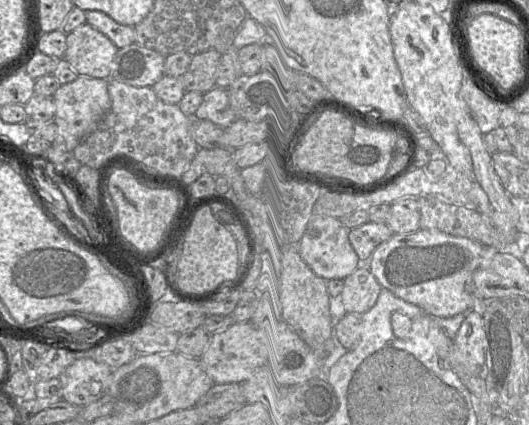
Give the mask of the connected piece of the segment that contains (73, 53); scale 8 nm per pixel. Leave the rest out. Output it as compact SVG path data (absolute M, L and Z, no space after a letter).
M85 23L67 34L63 58L79 76L109 79L117 52L107 36Z

